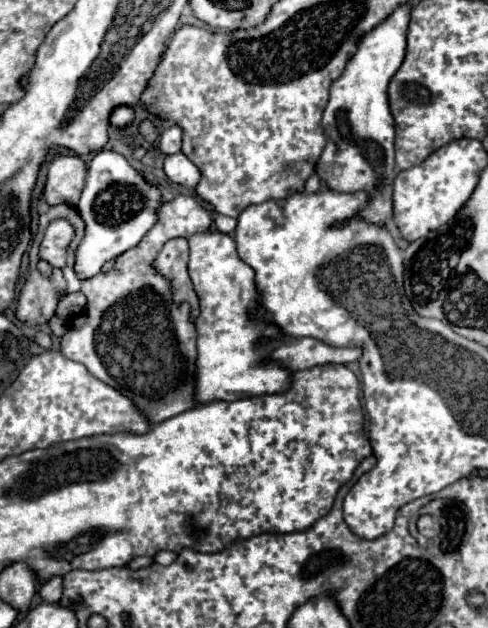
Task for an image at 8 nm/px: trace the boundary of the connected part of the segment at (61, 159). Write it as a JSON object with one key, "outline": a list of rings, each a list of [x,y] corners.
{"outline":[[[58,154],[50,162],[46,180],[46,200],[48,204],[66,202],[70,206],[78,204],[80,192],[86,180],[86,164],[76,154]]]}

